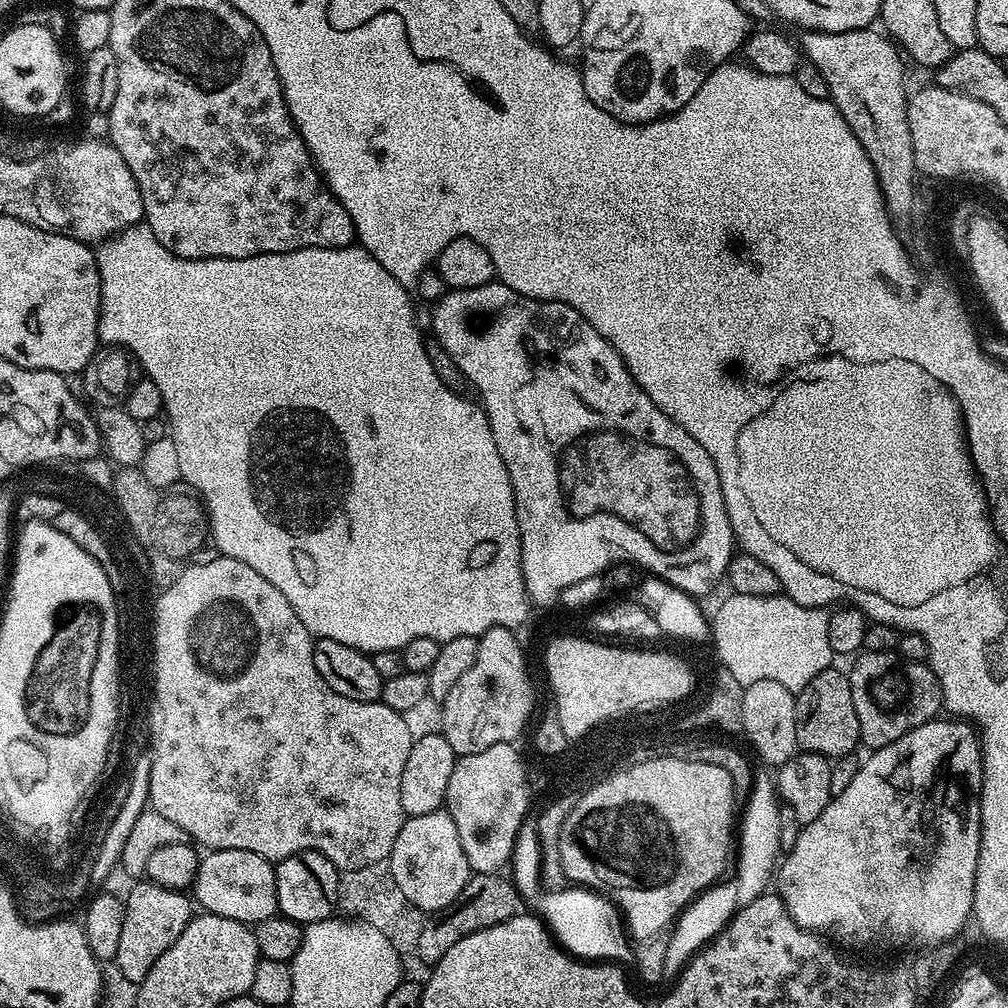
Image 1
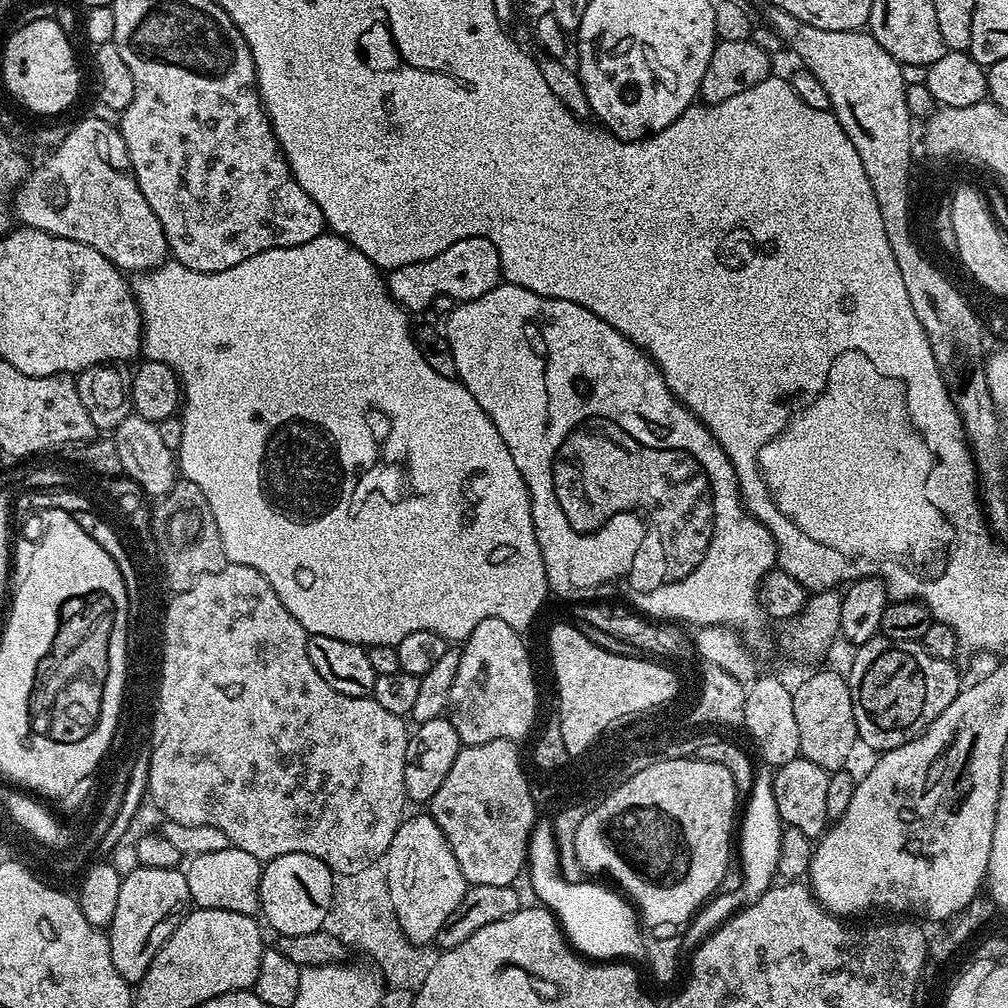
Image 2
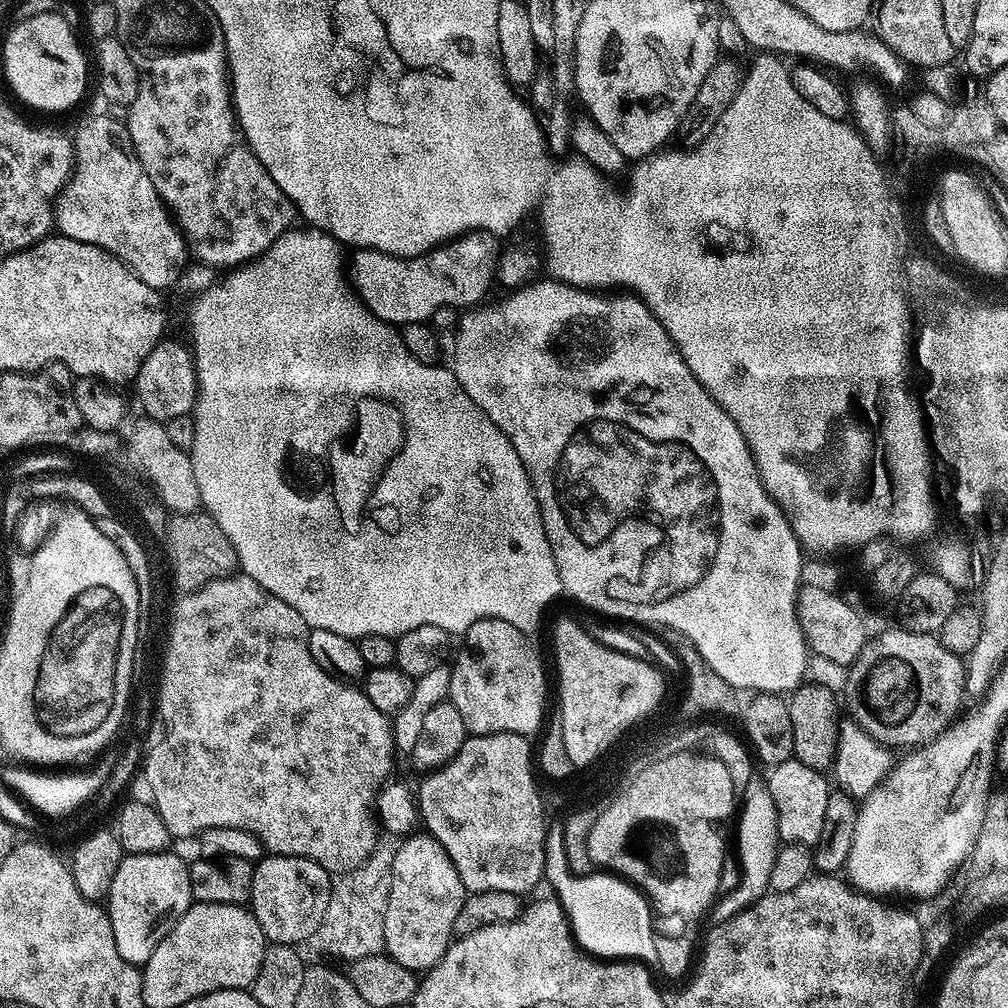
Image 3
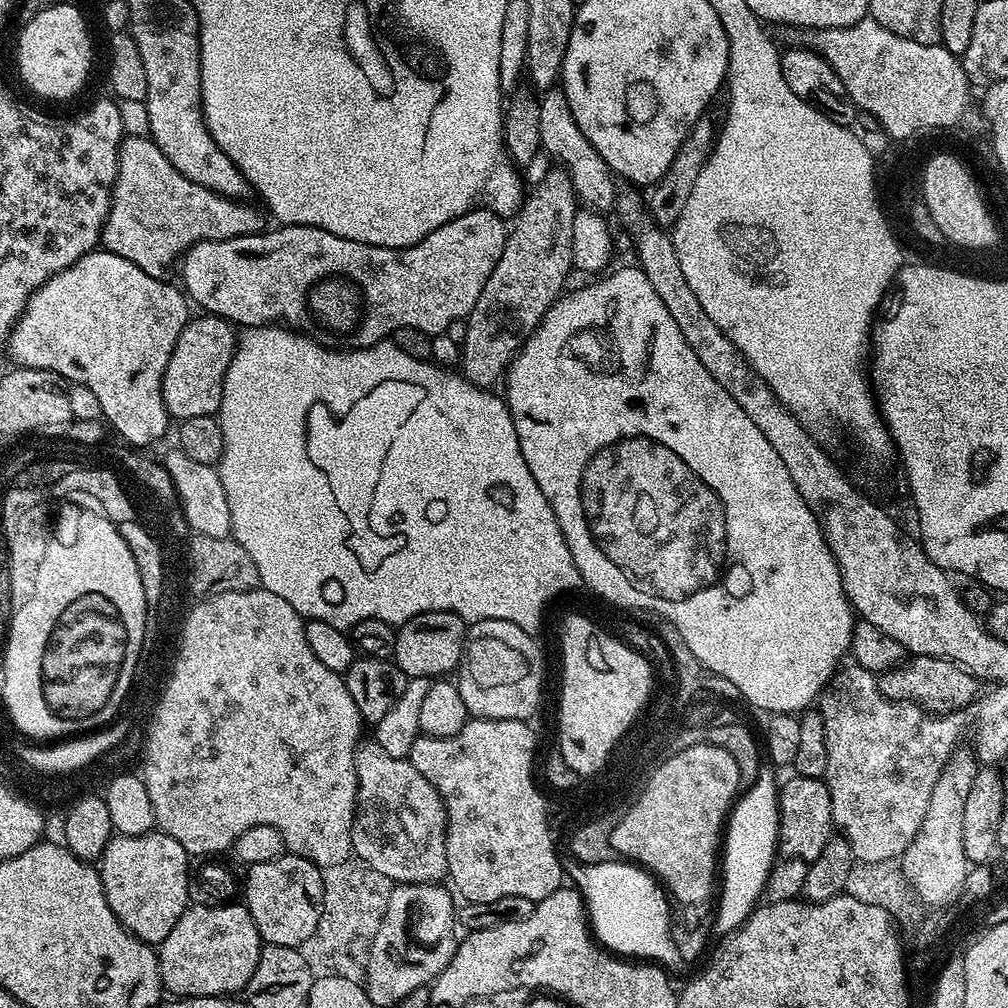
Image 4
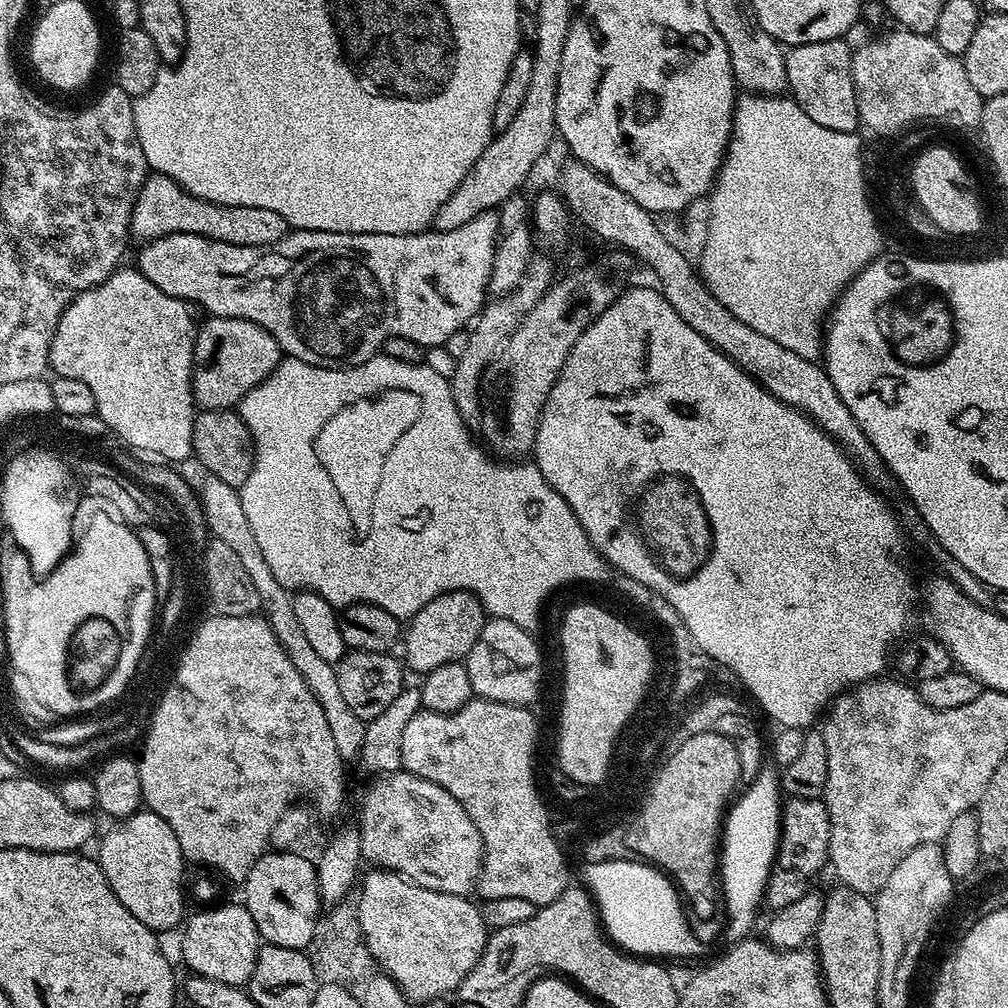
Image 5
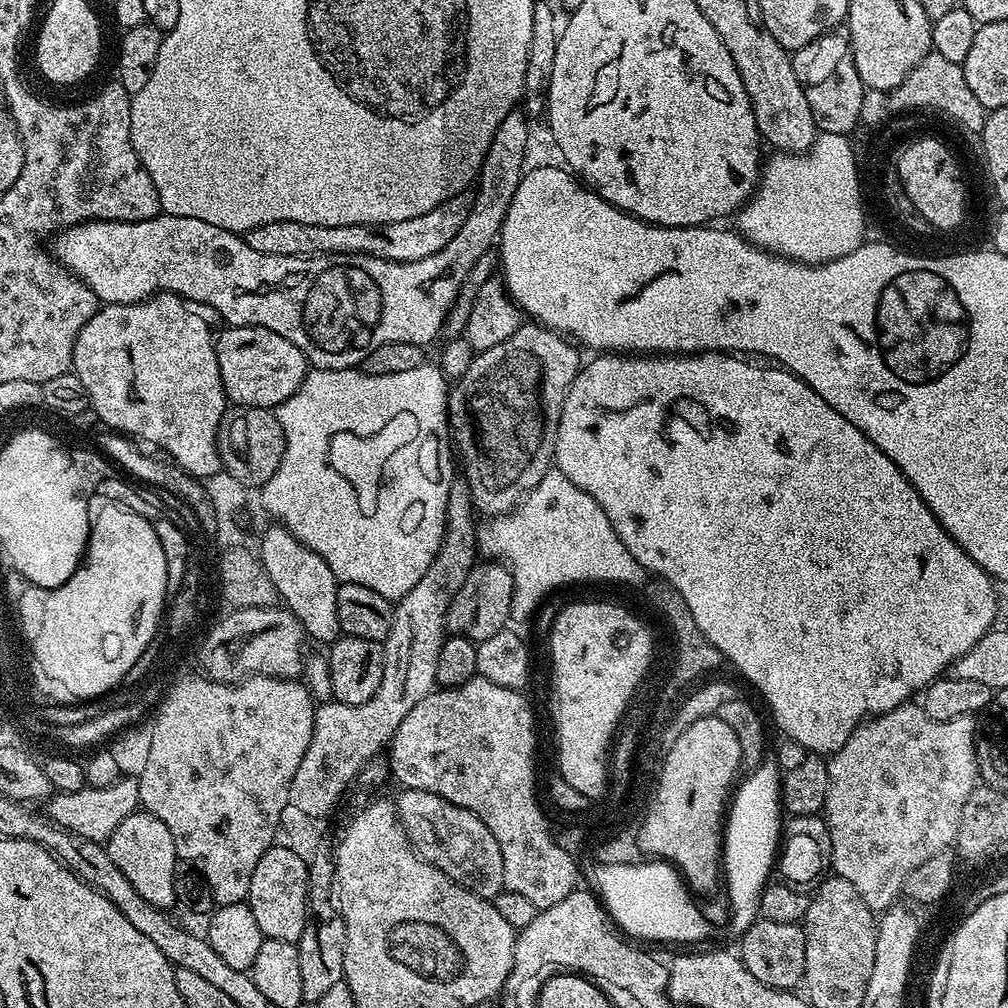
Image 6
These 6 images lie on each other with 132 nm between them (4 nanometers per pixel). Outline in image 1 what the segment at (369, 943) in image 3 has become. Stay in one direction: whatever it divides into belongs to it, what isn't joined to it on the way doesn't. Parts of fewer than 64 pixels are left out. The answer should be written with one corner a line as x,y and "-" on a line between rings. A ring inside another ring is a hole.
371,864
358,870
350,870
340,877
340,889
336,895
339,911
345,917
365,920
370,926
382,930
392,939
396,952
402,957
402,972
407,979
418,985
424,985
432,973
430,965
422,962
416,952
416,943
420,929
417,921
404,920
404,915
410,912
410,905
405,900
402,890
398,890
398,882
394,882
392,871
383,864

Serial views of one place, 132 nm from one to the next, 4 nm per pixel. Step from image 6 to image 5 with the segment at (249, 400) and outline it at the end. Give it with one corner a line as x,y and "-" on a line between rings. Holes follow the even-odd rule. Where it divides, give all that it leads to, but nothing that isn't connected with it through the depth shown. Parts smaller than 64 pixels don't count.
212,316
196,329
192,397
201,409
235,409
243,396
276,369
281,359
278,342
262,326
242,318

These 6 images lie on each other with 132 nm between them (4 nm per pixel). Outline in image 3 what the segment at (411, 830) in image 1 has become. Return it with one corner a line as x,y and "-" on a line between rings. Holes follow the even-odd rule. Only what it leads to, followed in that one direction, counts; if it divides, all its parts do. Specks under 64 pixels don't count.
412,834
399,844
396,857
390,860
392,885
386,910
384,952
410,971
424,974
444,957
454,939
454,922
464,905
466,889
462,878
458,878
458,870
454,870
454,862
435,838

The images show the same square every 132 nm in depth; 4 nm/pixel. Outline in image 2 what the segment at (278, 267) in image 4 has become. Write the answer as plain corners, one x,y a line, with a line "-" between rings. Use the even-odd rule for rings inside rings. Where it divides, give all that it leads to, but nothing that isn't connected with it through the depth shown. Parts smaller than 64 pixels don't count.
485,236
462,238
462,242
446,246
446,250
442,250
442,254
434,254
434,258
407,264
395,276
395,299
412,314
428,310
438,295
449,295
457,302
473,300
489,292
502,280
498,250
494,250
494,242
490,242

